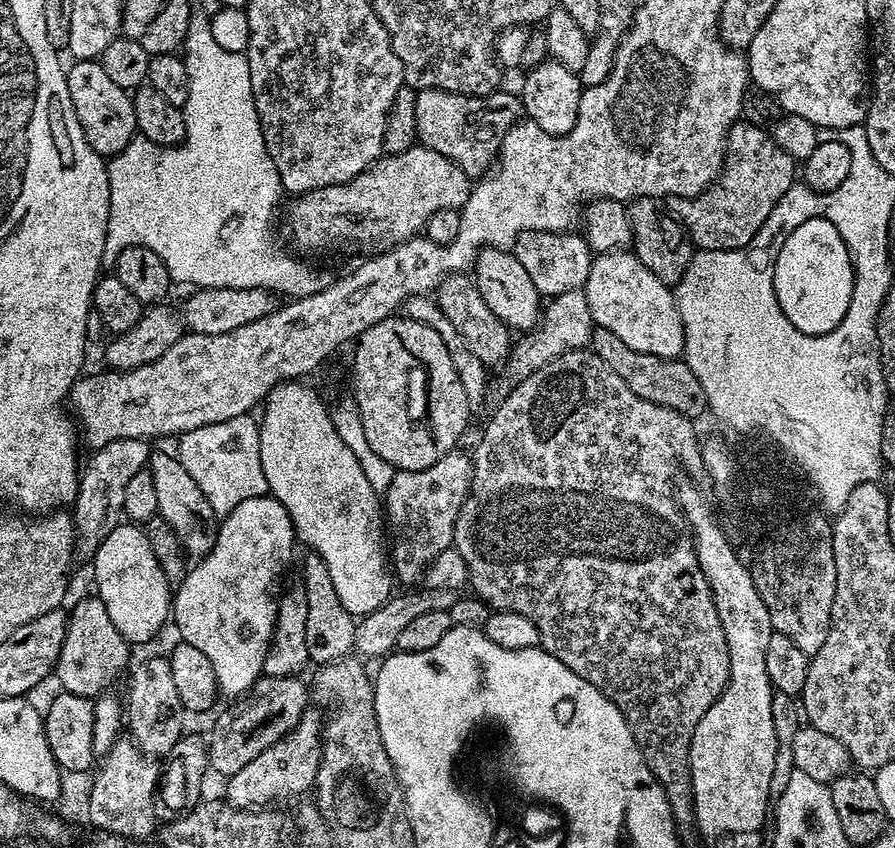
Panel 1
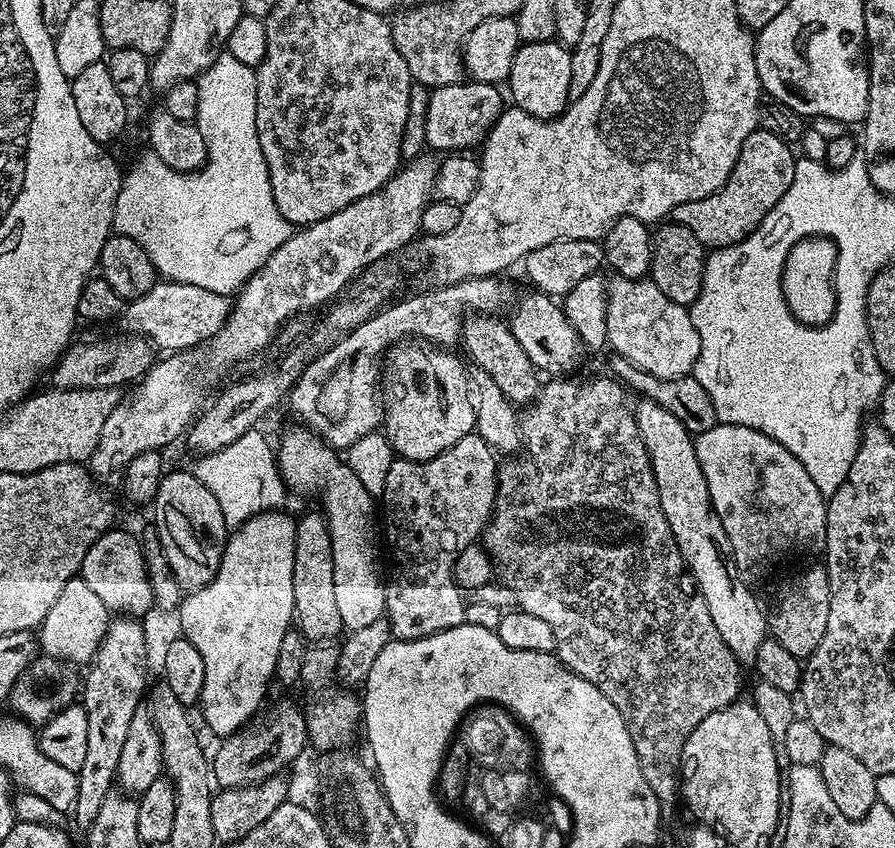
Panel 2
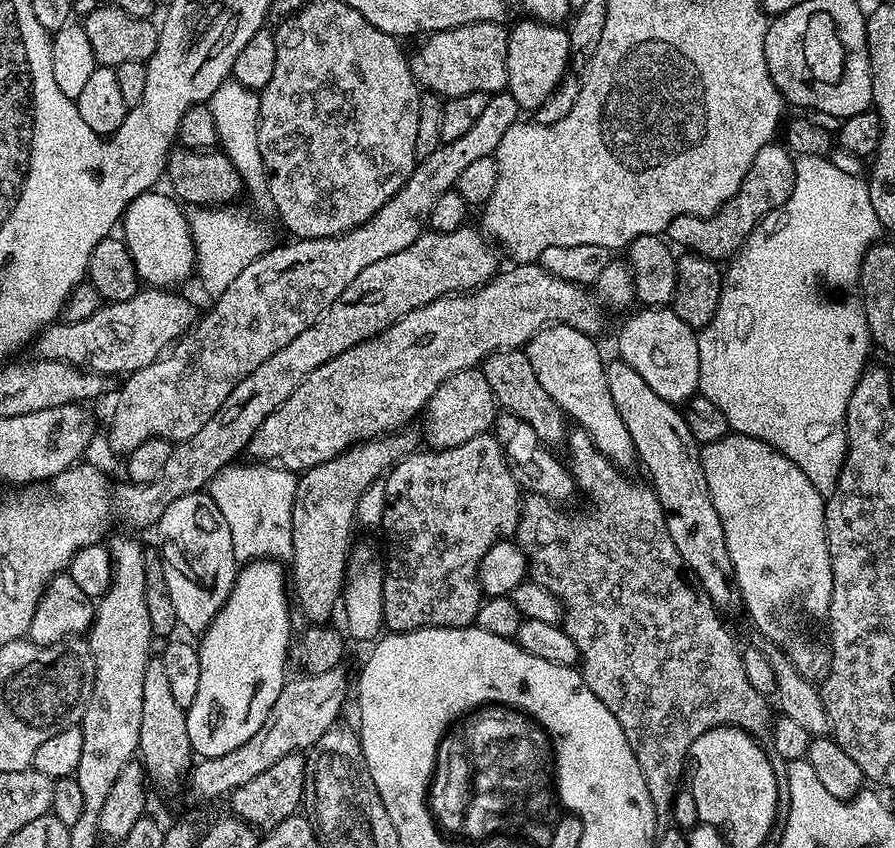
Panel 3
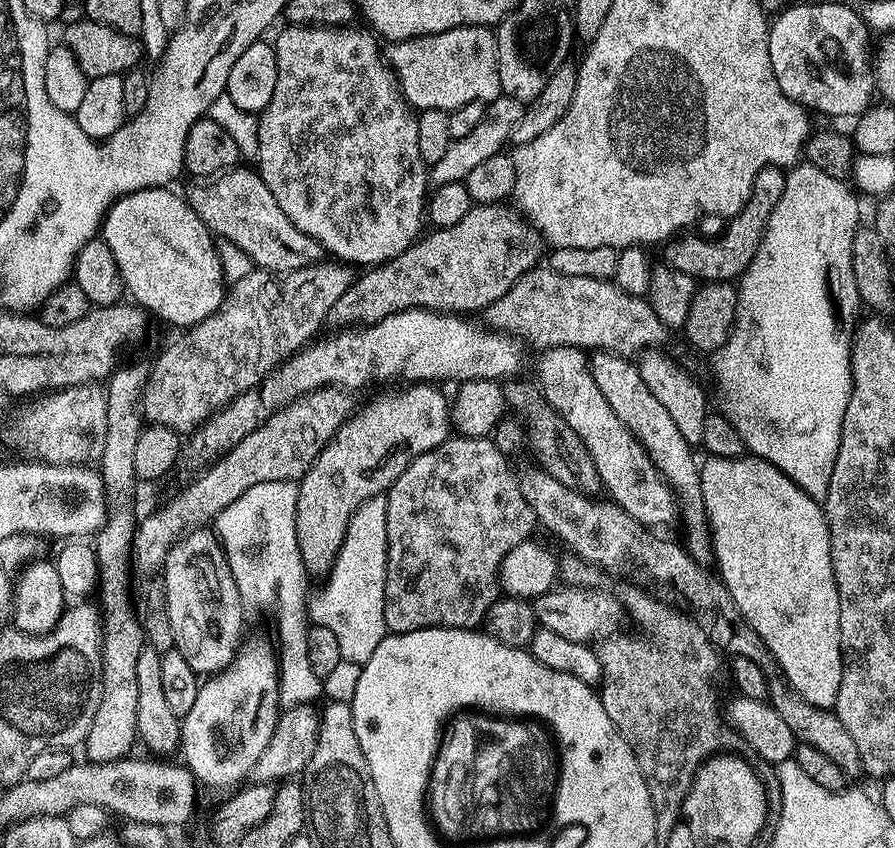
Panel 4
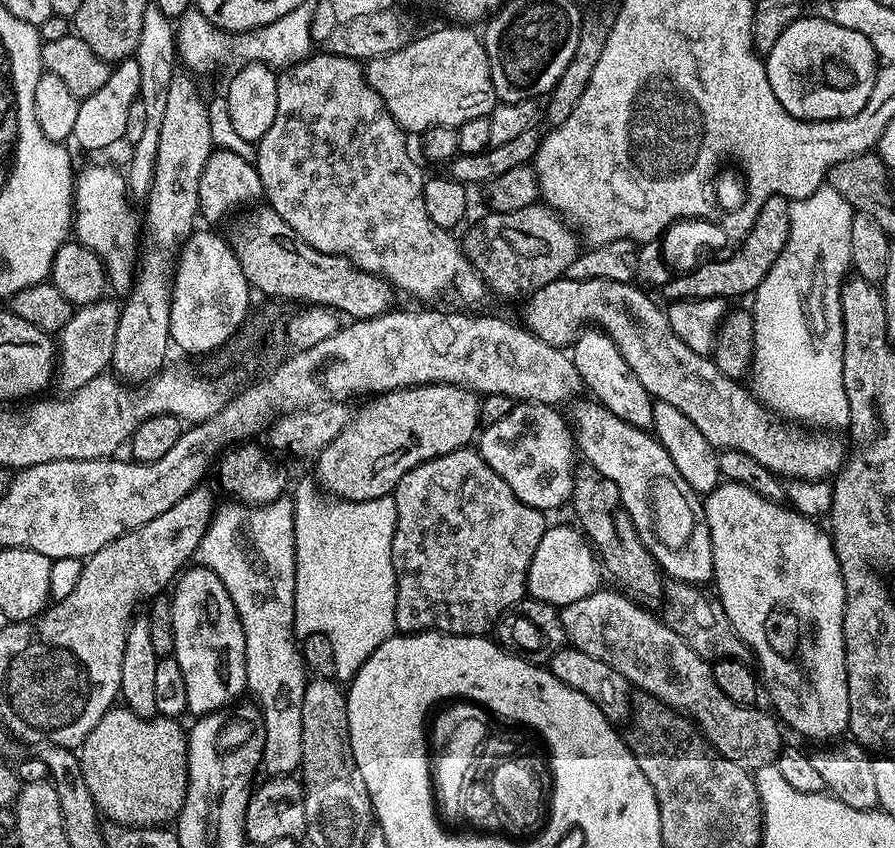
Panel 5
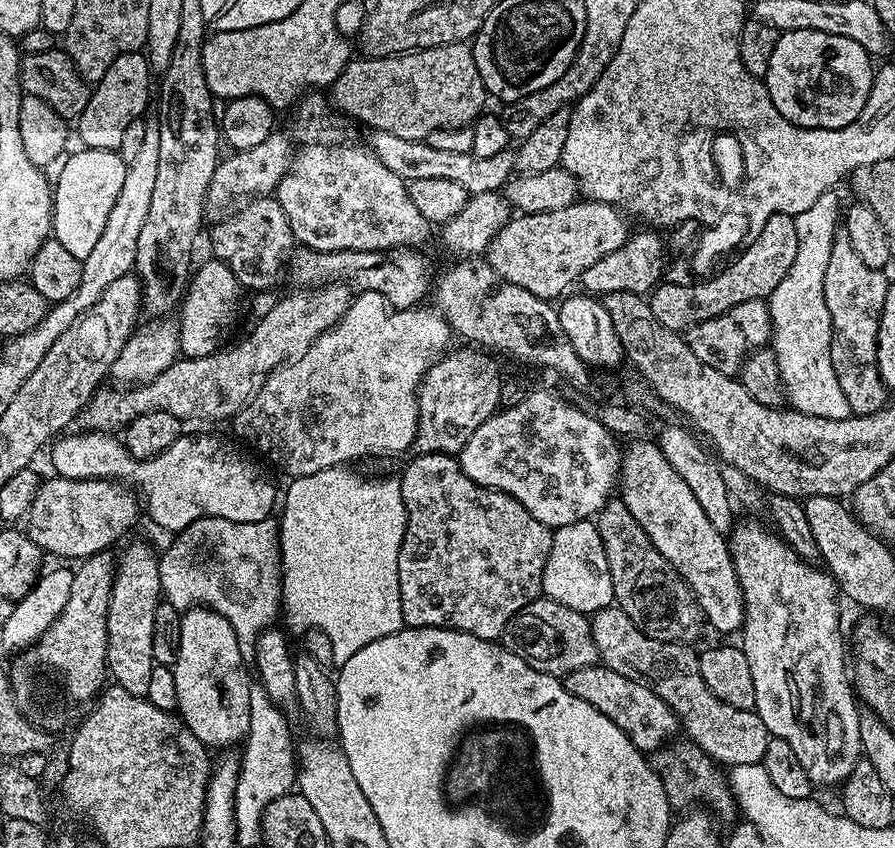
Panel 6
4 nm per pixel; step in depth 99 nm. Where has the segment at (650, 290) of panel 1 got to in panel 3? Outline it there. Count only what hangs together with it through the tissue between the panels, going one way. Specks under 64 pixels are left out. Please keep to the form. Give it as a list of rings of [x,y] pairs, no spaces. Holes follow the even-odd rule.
[[[644,306],[639,310],[641,312],[634,313],[620,328],[619,359],[638,370],[658,398],[683,405],[697,395],[700,387],[697,329],[682,322],[668,306]]]

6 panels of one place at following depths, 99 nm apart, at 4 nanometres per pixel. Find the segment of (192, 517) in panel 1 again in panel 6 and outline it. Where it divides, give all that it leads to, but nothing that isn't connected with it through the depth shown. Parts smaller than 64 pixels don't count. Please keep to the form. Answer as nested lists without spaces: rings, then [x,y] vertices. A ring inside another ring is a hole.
[[[193,606],[180,617],[180,645],[178,658],[171,665],[174,686],[178,686],[178,715],[184,725],[209,749],[224,748],[227,744],[239,745],[247,737],[250,726],[250,690],[246,661],[238,646],[234,626],[222,615],[207,606]]]

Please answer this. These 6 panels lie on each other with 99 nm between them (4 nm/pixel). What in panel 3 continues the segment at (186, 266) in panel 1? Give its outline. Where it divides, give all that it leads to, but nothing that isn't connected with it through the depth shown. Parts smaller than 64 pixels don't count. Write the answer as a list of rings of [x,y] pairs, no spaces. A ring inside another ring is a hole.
[[[229,78],[222,82],[222,86],[218,86],[218,90],[214,90],[212,99],[207,101],[207,106],[214,114],[214,122],[218,126],[218,134],[220,135],[219,147],[238,170],[240,179],[244,181],[245,189],[249,193],[252,191],[254,195],[261,196],[261,198],[267,197],[268,179],[262,162],[262,154],[258,154],[258,134],[256,133],[256,121],[260,115],[259,95],[253,89],[242,86],[236,80]],[[200,206],[193,212],[196,213],[191,213],[190,223],[192,241],[196,247],[194,272],[198,280],[200,276],[200,284],[209,292],[209,297],[215,298],[223,294],[226,286],[230,286],[230,282],[234,282],[234,278],[250,266],[250,262],[268,251],[268,232],[250,217],[243,216],[236,206]]]

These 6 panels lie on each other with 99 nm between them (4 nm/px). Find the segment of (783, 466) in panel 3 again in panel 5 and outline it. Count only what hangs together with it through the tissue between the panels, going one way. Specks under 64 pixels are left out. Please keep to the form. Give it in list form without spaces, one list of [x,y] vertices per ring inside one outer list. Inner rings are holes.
[[[721,482],[716,485],[713,492],[707,493],[704,500],[704,513],[706,514],[706,522],[710,526],[710,542],[712,543],[712,553],[714,554],[714,570],[712,571],[712,580],[716,588],[714,587],[715,595],[718,597],[721,606],[726,610],[726,618],[730,618],[730,622],[734,626],[734,630],[738,635],[744,639],[744,643],[748,645],[749,653],[760,663],[758,667],[759,675],[762,677],[763,687],[766,689],[766,696],[772,699],[772,704],[776,707],[774,709],[775,715],[779,717],[785,725],[789,724],[796,732],[801,732],[804,736],[813,736],[816,740],[828,740],[824,742],[832,742],[837,738],[835,736],[845,735],[848,732],[848,719],[850,718],[850,698],[848,697],[848,679],[846,678],[846,658],[844,657],[844,583],[842,582],[842,574],[840,573],[840,563],[836,557],[836,548],[832,545],[832,537],[827,531],[824,532],[819,528],[817,521],[810,516],[804,516],[795,508],[789,506],[784,502],[777,502],[775,500],[767,500],[762,494],[758,494],[754,490],[750,490],[750,486],[744,486],[742,484],[736,484],[733,482]]]

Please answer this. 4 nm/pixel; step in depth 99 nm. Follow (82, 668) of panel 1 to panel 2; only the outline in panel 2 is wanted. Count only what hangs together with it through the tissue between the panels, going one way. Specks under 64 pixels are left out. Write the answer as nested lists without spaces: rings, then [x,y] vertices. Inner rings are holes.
[[[79,578],[66,582],[62,594],[58,594],[58,602],[50,606],[50,614],[38,629],[38,643],[43,655],[53,656],[56,660],[63,660],[65,664],[73,666],[91,665],[98,654],[102,642],[106,638],[106,630],[110,623],[110,610],[90,586]]]

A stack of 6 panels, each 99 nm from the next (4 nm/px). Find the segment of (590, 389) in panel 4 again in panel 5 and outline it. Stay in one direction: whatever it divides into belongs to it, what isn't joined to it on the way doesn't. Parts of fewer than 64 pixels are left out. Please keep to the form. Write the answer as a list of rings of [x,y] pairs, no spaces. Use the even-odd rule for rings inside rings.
[[[577,399],[571,405],[572,416],[570,412],[570,423],[578,443],[579,455],[587,463],[594,465],[603,476],[610,478],[614,486],[618,486],[620,503],[628,512],[640,539],[648,545],[648,553],[655,558],[661,571],[672,580],[681,580],[684,584],[707,585],[712,580],[714,554],[701,493],[693,490],[690,482],[686,482],[686,478],[678,474],[678,466],[674,466],[670,454],[666,454],[666,450],[651,431],[635,428],[633,424],[610,414],[610,410],[606,410],[606,406],[595,399],[584,399]]]

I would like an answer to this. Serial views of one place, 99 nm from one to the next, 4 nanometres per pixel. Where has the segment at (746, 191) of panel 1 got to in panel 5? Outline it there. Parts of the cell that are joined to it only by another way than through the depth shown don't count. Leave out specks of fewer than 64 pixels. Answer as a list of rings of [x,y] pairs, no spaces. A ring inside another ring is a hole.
[[[771,196],[766,198],[766,202],[755,213],[752,229],[744,236],[744,241],[740,244],[737,252],[729,254],[725,260],[712,260],[709,264],[697,263],[691,270],[685,271],[685,276],[669,279],[666,285],[667,299],[669,301],[683,300],[709,300],[710,298],[733,298],[732,296],[744,296],[755,293],[756,287],[762,282],[762,278],[766,278],[766,274],[770,270],[770,266],[774,266],[774,262],[778,258],[778,254],[782,254],[782,250],[786,246],[786,238],[790,234],[790,202],[785,196]]]

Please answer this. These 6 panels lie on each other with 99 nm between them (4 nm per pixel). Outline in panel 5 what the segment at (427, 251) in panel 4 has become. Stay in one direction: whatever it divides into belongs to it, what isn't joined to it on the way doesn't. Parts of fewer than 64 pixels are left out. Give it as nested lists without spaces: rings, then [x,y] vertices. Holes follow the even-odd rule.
[[[543,203],[513,212],[489,211],[487,215],[462,236],[462,247],[491,295],[493,292],[508,300],[515,296],[527,298],[542,286],[561,279],[578,255],[577,233]]]

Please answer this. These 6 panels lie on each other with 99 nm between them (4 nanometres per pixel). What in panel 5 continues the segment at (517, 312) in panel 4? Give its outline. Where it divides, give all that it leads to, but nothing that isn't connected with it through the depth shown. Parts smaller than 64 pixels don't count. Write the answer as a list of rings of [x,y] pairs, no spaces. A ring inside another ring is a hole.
[[[561,278],[550,282],[546,286],[542,286],[531,296],[527,297],[524,308],[524,320],[529,332],[532,332],[538,338],[542,338],[542,342],[546,342],[555,348],[567,349],[569,345],[575,341],[576,337],[581,332],[585,331],[589,326],[595,326],[600,331],[605,332],[606,335],[614,342],[614,346],[618,346],[618,350],[622,354],[622,358],[626,358],[626,366],[630,366],[630,370],[634,370],[634,374],[638,374],[638,382],[642,382],[642,386],[646,386],[646,390],[653,398],[663,404],[670,404],[678,406],[678,410],[682,410],[682,414],[686,414],[686,418],[690,418],[690,422],[694,422],[694,426],[698,426],[698,430],[702,430],[702,436],[706,438],[706,442],[710,442],[713,448],[723,450],[729,448],[730,450],[738,450],[742,454],[750,454],[750,458],[754,458],[754,462],[758,462],[762,466],[766,466],[770,471],[776,473],[781,478],[803,478],[813,482],[824,482],[829,478],[835,477],[836,473],[844,467],[846,463],[846,444],[839,440],[837,433],[832,430],[809,430],[807,427],[801,426],[795,422],[785,422],[781,417],[777,416],[768,408],[765,408],[755,395],[741,381],[731,380],[726,374],[722,374],[722,370],[718,370],[715,359],[696,354],[694,350],[690,350],[690,346],[686,346],[686,342],[682,342],[682,338],[678,338],[678,334],[674,334],[674,330],[670,330],[670,322],[668,321],[667,311],[663,307],[659,308],[646,293],[643,292],[643,287],[635,288],[635,283],[629,282],[623,284],[617,280],[570,280]]]

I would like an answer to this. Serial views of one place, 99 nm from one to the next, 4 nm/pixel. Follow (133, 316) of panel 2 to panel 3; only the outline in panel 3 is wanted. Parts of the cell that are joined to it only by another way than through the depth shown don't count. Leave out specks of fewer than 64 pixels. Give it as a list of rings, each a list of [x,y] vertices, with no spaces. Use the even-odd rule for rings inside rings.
[[[148,286],[136,292],[134,298],[126,298],[126,302],[105,303],[82,322],[49,324],[35,337],[35,355],[42,360],[61,360],[101,374],[137,372],[163,356],[196,323],[195,306],[186,297],[176,294]]]

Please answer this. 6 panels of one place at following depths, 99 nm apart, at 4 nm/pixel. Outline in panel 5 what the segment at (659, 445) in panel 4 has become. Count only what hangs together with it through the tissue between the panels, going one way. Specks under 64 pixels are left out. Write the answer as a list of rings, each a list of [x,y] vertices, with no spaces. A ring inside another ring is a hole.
[[[595,326],[581,332],[571,345],[570,355],[582,378],[584,388],[592,391],[593,393],[589,393],[599,404],[606,406],[610,414],[622,418],[628,424],[633,424],[635,428],[648,430],[653,427],[653,396],[646,390],[646,386],[642,386],[642,382],[638,382],[638,374],[634,374],[630,366],[626,366],[626,358],[622,358],[618,346],[614,346],[614,342],[605,332]]]

